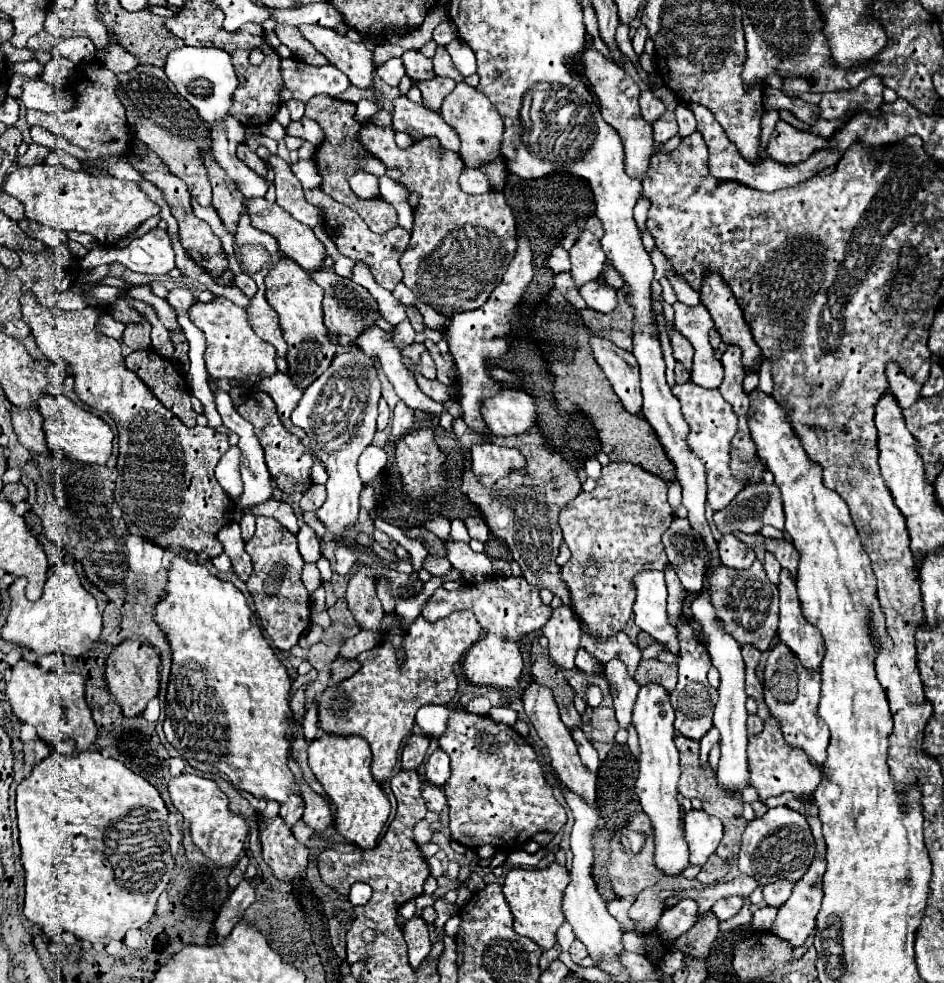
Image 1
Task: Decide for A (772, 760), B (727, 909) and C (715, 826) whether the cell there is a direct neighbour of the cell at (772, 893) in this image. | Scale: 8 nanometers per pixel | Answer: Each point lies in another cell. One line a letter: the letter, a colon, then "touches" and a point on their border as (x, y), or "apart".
A: apart
B: apart
C: apart

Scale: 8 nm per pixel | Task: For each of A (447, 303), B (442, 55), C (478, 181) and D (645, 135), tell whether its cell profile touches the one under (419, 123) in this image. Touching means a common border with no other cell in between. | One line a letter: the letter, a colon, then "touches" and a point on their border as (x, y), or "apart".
A: touches (440, 143)
B: apart
C: apart
D: apart

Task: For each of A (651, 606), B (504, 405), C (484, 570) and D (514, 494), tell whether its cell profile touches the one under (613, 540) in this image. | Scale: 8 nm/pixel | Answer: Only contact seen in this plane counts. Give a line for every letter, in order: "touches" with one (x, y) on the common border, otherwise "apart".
A: touches (635, 587)
B: apart
C: apart
D: touches (561, 511)

